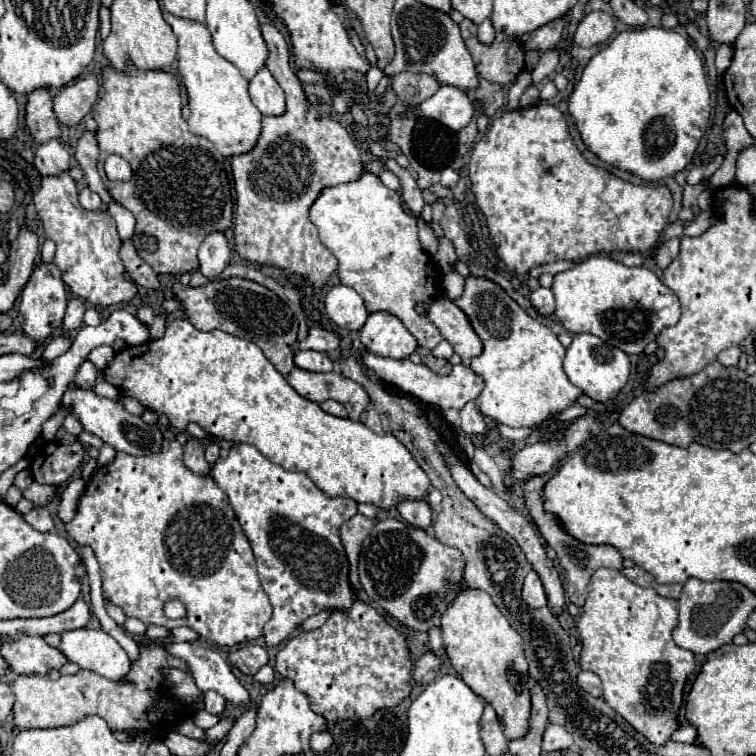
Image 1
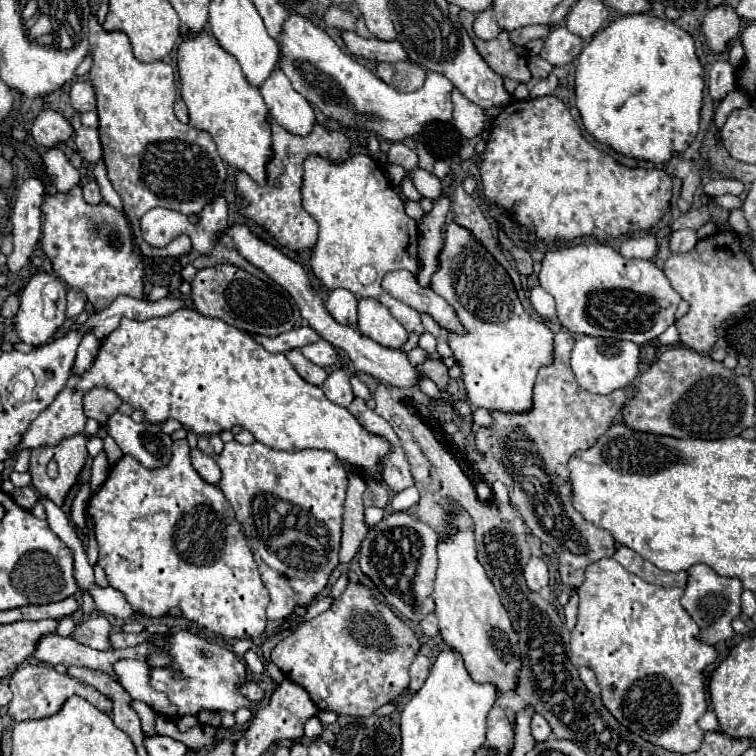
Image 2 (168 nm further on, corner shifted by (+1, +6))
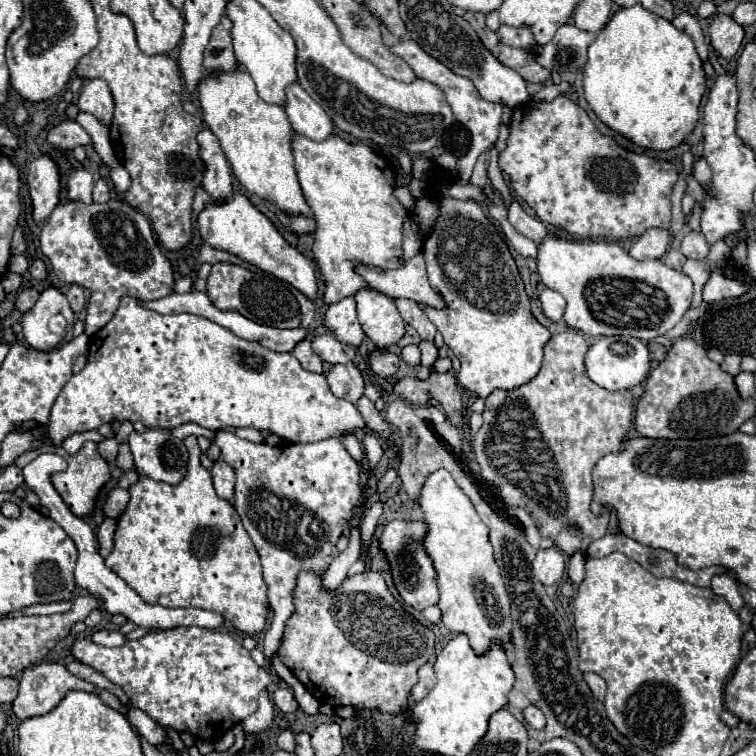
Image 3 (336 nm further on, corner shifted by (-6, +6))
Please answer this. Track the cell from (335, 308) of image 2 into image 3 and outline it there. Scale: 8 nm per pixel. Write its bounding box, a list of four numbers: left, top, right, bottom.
[325,296,365,346]

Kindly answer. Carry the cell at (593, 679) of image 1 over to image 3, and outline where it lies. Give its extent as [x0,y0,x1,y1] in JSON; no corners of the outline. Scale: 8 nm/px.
[585,672,607,700]

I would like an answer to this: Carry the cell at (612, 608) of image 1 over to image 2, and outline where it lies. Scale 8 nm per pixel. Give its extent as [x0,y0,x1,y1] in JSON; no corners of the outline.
[570,558,718,754]

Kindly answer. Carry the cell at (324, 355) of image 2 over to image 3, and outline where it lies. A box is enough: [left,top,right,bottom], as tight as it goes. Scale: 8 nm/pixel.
[311,334,355,364]

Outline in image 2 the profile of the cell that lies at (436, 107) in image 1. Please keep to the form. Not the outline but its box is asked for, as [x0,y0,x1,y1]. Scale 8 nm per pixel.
[278,12,452,142]

